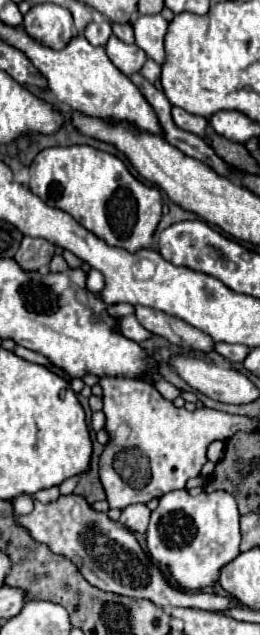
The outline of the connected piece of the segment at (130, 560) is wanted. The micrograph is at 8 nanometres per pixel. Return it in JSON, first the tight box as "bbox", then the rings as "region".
{"bbox":[17,496,243,614],"region":[[[61,496],[57,502],[41,504],[35,500],[35,508],[27,516],[17,516],[19,524],[23,524],[37,542],[47,544],[55,554],[63,554],[73,560],[73,564],[81,570],[85,580],[105,592],[115,592],[133,598],[147,598],[153,604],[161,606],[163,611],[171,614],[175,607],[201,608],[201,610],[227,610],[233,606],[243,608],[237,598],[219,596],[203,590],[185,592],[173,588],[163,572],[149,560],[149,556],[139,546],[133,532],[125,530],[121,524],[109,520],[107,514],[91,510],[91,506],[81,496]]]}

